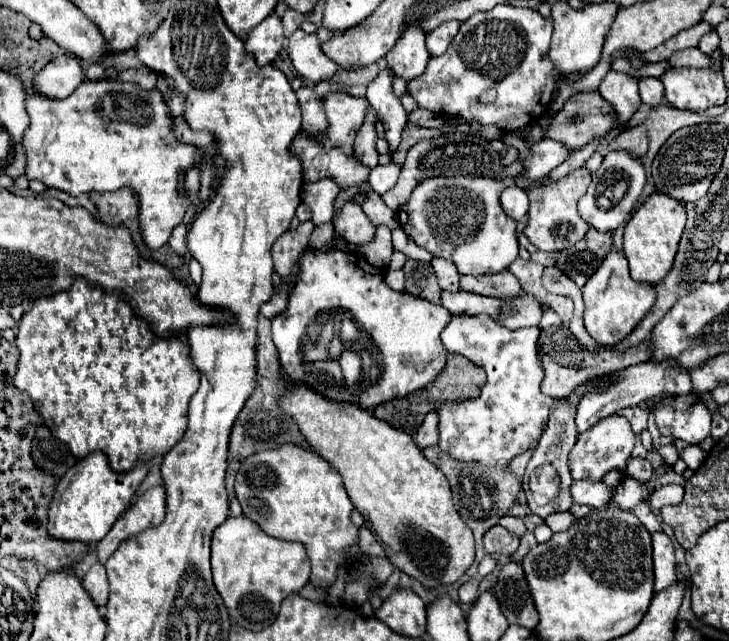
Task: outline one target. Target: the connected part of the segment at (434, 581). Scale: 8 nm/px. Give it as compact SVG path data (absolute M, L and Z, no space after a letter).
M288 385L280 405L296 419L308 445L340 473L348 497L366 519L366 527L372 529L376 539L382 543L386 557L392 559L400 571L418 579L428 589L456 583L468 571L468 567L474 563L474 535L456 513L448 479L422 455L408 433L390 427L386 421L376 419L370 411L356 405L348 407L328 401L322 395L316 395L312 389L308 391L304 385Z

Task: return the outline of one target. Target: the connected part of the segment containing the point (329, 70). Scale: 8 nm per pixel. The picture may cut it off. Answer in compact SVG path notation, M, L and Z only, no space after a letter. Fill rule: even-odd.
M294 31L292 37L286 41L286 51L294 63L294 69L300 73L302 79L310 83L330 81L338 71L336 63L332 63L320 49L320 41L316 33Z

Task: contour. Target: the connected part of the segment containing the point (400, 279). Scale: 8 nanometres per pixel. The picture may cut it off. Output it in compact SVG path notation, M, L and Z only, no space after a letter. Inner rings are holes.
M388 269L384 273L384 283L394 291L404 291L404 271L402 269L398 269L398 271Z

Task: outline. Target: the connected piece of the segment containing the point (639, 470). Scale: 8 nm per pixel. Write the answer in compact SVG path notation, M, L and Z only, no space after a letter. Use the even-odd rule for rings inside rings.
M632 457L630 463L628 463L628 475L634 477L636 481L640 481L640 483L646 483L646 481L652 479L654 469L652 469L652 465L650 465L646 459L636 459L636 457Z

